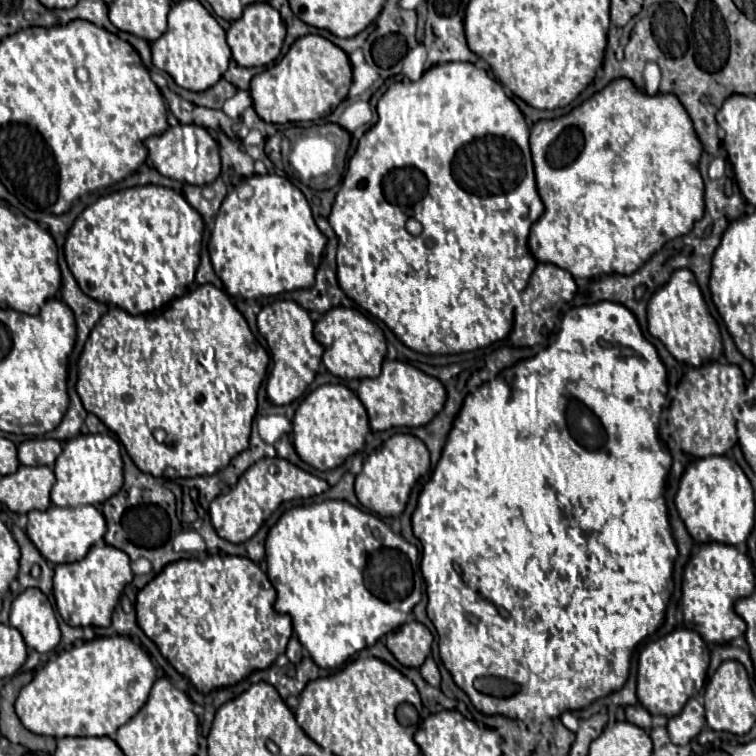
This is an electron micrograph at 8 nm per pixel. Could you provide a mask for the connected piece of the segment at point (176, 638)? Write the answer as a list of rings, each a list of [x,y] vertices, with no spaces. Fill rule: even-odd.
[[[215,554],[205,560],[183,558],[167,564],[139,594],[137,594],[137,624],[159,646],[161,654],[173,668],[187,676],[199,692],[209,692],[233,686],[255,670],[263,670],[275,662],[291,638],[291,616],[279,614],[273,608],[275,588],[267,574],[245,556]]]

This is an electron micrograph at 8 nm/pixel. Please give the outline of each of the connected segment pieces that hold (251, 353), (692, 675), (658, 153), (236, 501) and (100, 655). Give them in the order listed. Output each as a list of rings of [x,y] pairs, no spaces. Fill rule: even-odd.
[[[203,284],[175,298],[169,308],[161,308],[159,312],[131,316],[117,306],[109,308],[91,330],[79,358],[77,392],[85,410],[117,434],[139,470],[165,476],[165,470],[173,468],[181,478],[191,478],[223,470],[233,456],[249,446],[257,392],[267,364],[269,354],[257,342],[247,320],[231,304],[229,296],[213,284]],[[157,428],[165,432],[163,442],[153,438]]]
[[[677,628],[671,634],[651,642],[639,656],[639,676],[637,676],[637,696],[639,702],[649,710],[649,714],[675,716],[683,710],[685,702],[701,692],[705,686],[705,676],[709,668],[709,648],[705,640],[687,628]]]
[[[617,78],[609,82],[601,92],[595,92],[589,100],[573,108],[569,114],[563,114],[559,118],[551,120],[539,120],[531,128],[531,154],[535,164],[535,178],[537,178],[537,190],[545,204],[543,216],[531,226],[529,234],[529,248],[535,260],[555,264],[567,272],[571,272],[575,278],[595,278],[599,274],[623,274],[629,276],[635,270],[639,270],[655,252],[659,252],[669,240],[677,236],[685,236],[691,232],[693,224],[703,216],[703,178],[699,172],[699,160],[703,154],[703,144],[693,128],[693,122],[679,102],[675,94],[655,94],[649,96],[641,92],[629,78]]]
[[[261,458],[243,472],[243,476],[235,486],[228,492],[221,493],[211,502],[209,517],[221,538],[237,544],[249,540],[281,502],[295,498],[309,498],[325,492],[327,488],[329,484],[325,480],[321,480],[319,476],[307,470],[301,470],[299,466],[291,464],[285,458]]]
[[[107,636],[107,638],[93,638],[89,642],[83,642],[81,646],[73,646],[71,650],[65,650],[57,656],[53,656],[45,666],[35,670],[33,680],[21,688],[15,712],[23,726],[35,734],[43,736],[109,736],[117,732],[119,726],[123,726],[131,716],[139,712],[139,708],[145,704],[149,690],[155,682],[155,666],[147,652],[135,644],[127,636]]]

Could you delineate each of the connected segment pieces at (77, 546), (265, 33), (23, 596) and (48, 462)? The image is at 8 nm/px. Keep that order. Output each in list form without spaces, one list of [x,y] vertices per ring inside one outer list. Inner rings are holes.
[[[91,504],[85,506],[75,506],[75,508],[59,508],[59,506],[49,506],[47,510],[33,510],[27,514],[27,536],[31,542],[37,546],[41,556],[53,564],[63,564],[63,562],[75,562],[81,560],[89,548],[99,542],[107,530],[105,518],[101,510],[97,510]]]
[[[255,2],[249,4],[243,10],[243,16],[235,22],[231,22],[231,28],[227,30],[227,44],[233,52],[233,60],[239,66],[267,66],[275,62],[275,58],[281,54],[285,40],[285,24],[279,16],[279,12],[267,4],[267,2]]]
[[[27,588],[13,600],[11,626],[15,626],[27,646],[37,652],[49,652],[61,640],[53,606],[39,588]]]
[[[31,438],[19,446],[19,462],[25,466],[53,466],[61,452],[61,442],[55,438]]]

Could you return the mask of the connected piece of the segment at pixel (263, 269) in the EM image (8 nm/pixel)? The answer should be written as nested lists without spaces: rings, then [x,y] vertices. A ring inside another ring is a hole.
[[[255,174],[245,178],[237,187],[237,192],[233,190],[225,196],[215,218],[211,242],[215,246],[209,248],[211,264],[215,274],[221,278],[227,294],[249,300],[309,288],[311,284],[315,284],[317,266],[321,262],[327,238],[323,236],[323,232],[319,232],[311,214],[311,206],[297,186],[277,174]]]

